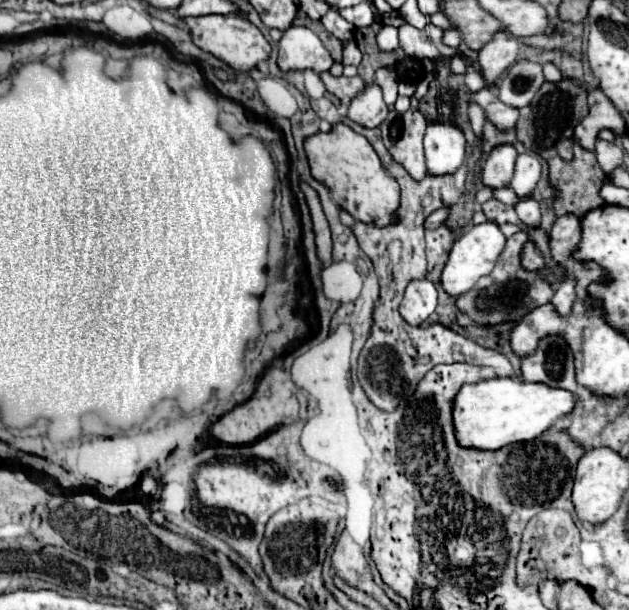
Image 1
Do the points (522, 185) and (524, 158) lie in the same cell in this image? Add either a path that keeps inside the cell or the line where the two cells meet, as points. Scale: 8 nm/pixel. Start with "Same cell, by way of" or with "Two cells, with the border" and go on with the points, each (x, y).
Same cell, by way of (522, 172)

